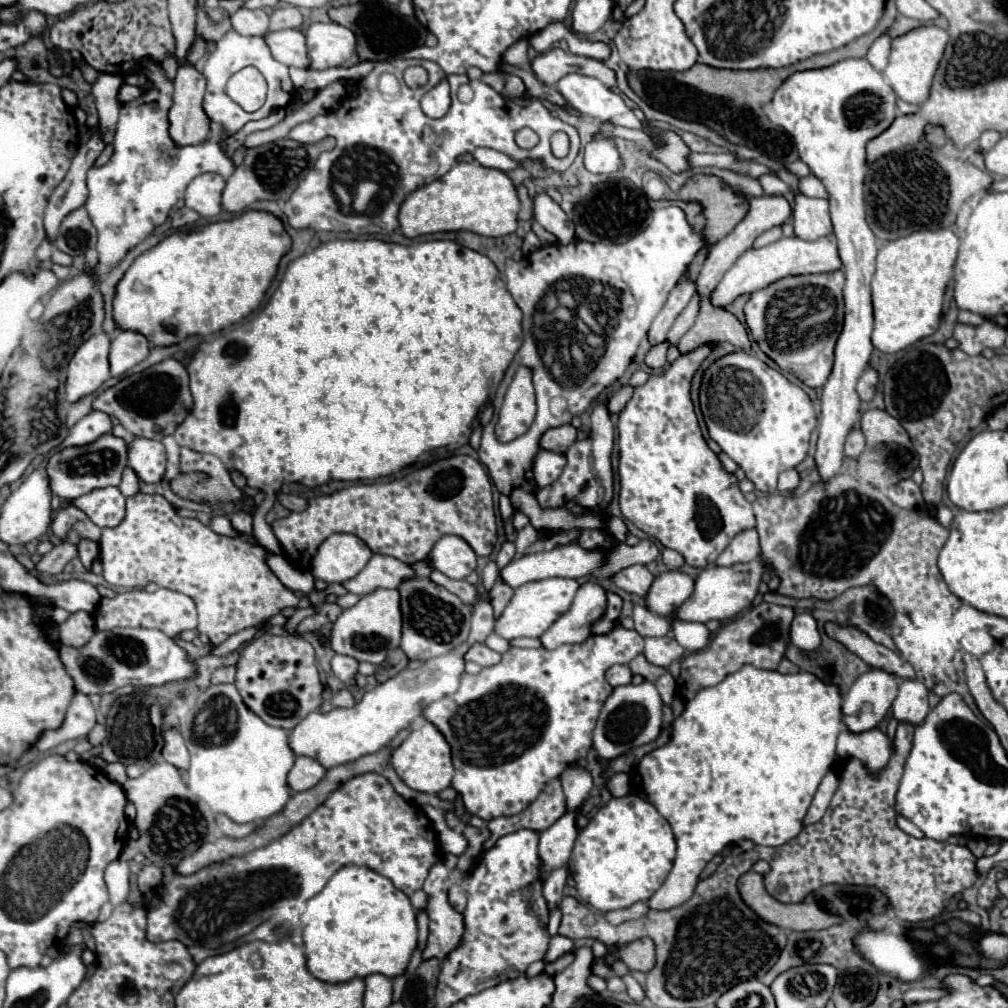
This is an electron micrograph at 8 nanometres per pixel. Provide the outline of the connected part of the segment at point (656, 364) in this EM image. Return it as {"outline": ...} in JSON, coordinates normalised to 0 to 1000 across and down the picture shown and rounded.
{"outline":[[[655,339],[651,343],[647,343],[641,351],[641,361],[645,365],[659,365],[661,363],[661,347],[663,347],[663,339]]]}

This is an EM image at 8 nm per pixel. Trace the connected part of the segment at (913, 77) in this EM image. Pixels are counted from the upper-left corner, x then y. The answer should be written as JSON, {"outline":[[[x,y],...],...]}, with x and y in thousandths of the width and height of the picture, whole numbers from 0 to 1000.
{"outline":[[[913,26],[907,28],[891,38],[885,40],[885,52],[883,52],[883,62],[877,69],[877,75],[885,83],[887,91],[903,103],[915,103],[921,97],[921,89],[927,77],[927,71],[931,67],[931,62],[937,54],[940,42],[940,32],[931,26]]]}

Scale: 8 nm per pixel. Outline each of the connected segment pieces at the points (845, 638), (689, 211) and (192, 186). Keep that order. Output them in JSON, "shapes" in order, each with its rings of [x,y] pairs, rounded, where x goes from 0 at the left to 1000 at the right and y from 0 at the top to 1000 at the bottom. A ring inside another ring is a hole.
{"shapes":[[[[819,619],[819,627],[833,635],[841,645],[851,649],[863,663],[885,667],[889,673],[907,673],[907,665],[901,657],[897,657],[887,645],[865,637],[859,629],[849,625],[847,621],[837,621],[831,623],[827,619]]],[[[671,200],[671,204],[673,206],[677,206],[679,208],[679,212],[681,212],[681,218],[688,224],[688,226],[692,226],[692,224],[696,224],[696,206],[694,206],[694,202],[688,202],[688,200],[685,200],[685,202],[679,202],[679,200]]],[[[198,173],[187,183],[183,200],[198,214],[214,214],[220,208],[218,202],[220,188],[222,188],[222,177],[218,173]]]]}

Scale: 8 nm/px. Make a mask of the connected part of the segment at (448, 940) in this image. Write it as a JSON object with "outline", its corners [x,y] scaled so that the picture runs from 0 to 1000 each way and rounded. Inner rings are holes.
{"outline":[[[433,855],[421,875],[421,885],[425,889],[423,905],[427,909],[427,927],[423,940],[419,942],[419,952],[442,950],[444,944],[456,938],[460,929],[460,909],[446,899],[444,881],[444,861],[440,855]]]}

